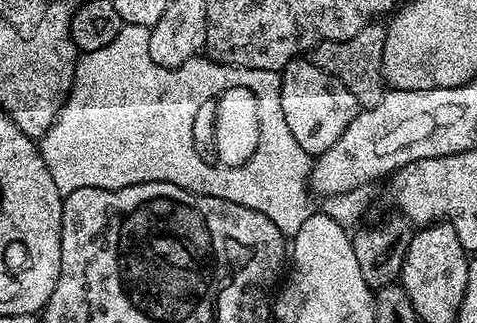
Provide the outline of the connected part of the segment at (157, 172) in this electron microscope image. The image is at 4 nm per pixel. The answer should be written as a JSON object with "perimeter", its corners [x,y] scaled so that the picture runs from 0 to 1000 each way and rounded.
{"perimeter":[[[260,77],[243,127],[218,139],[218,152],[182,158],[166,180],[155,207],[155,260],[147,266],[138,322],[126,337],[101,412],[84,433],[92,511],[101,511],[109,560],[117,560],[117,585],[126,585],[136,610],[159,585],[199,579],[241,591],[268,573],[344,560],[377,573],[377,585],[394,585],[413,604],[461,610],[470,622],[512,635],[512,647],[537,647],[537,659],[553,659],[553,672],[562,672],[562,684],[570,684],[570,697],[579,697],[579,709],[587,709],[593,728],[616,731],[654,659],[654,486],[629,461],[621,424],[612,424],[612,399],[591,406],[587,424],[604,430],[574,449],[574,486],[591,492],[541,492],[545,511],[537,517],[537,536],[524,536],[524,480],[507,505],[491,511],[470,505],[461,486],[457,529],[444,529],[444,505],[436,505],[432,523],[432,511],[403,467],[398,424],[411,412],[411,368],[419,337],[440,325],[440,313],[457,313],[457,282],[474,263],[524,263],[524,207],[480,207],[438,176],[409,176],[386,189],[386,201],[375,207],[340,207],[319,189],[319,164],[310,164],[312,111],[312,93]]]}

